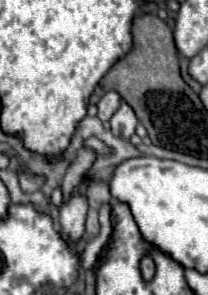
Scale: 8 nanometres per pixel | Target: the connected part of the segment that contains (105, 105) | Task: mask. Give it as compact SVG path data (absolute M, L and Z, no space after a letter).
M108 91L100 101L98 101L98 119L100 121L108 121L114 111L118 109L120 105L120 95L116 91Z

